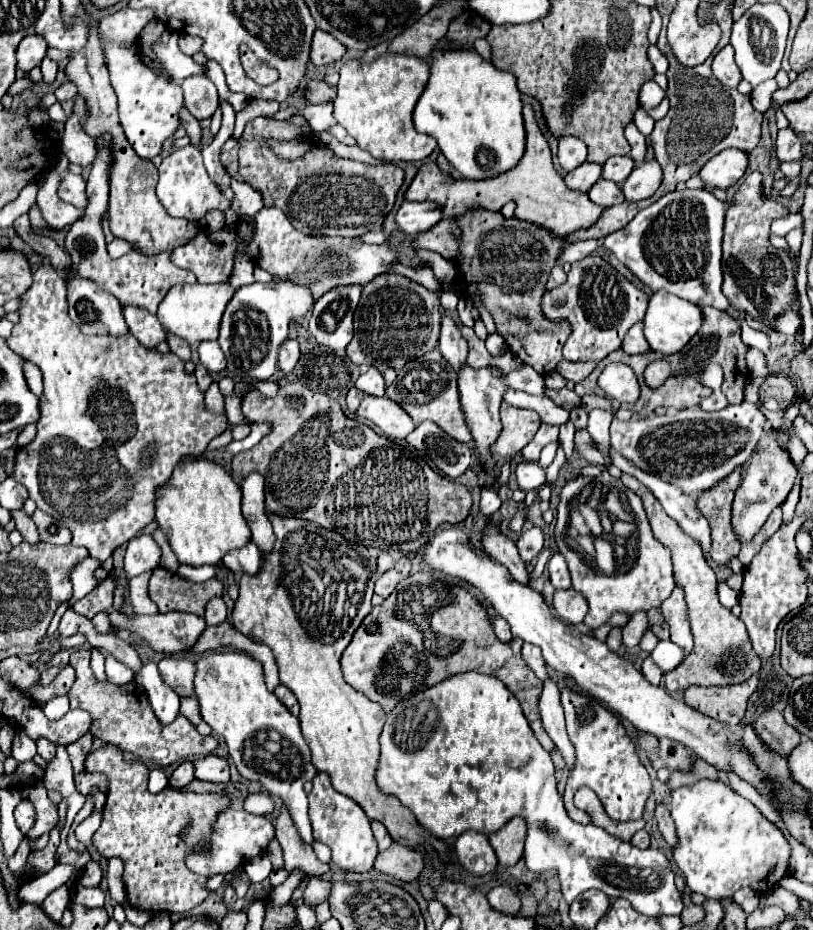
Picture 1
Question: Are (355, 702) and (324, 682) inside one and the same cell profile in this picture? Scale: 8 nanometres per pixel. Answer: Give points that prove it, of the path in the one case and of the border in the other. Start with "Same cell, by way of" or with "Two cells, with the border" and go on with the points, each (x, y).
Same cell, by way of (341, 694)

